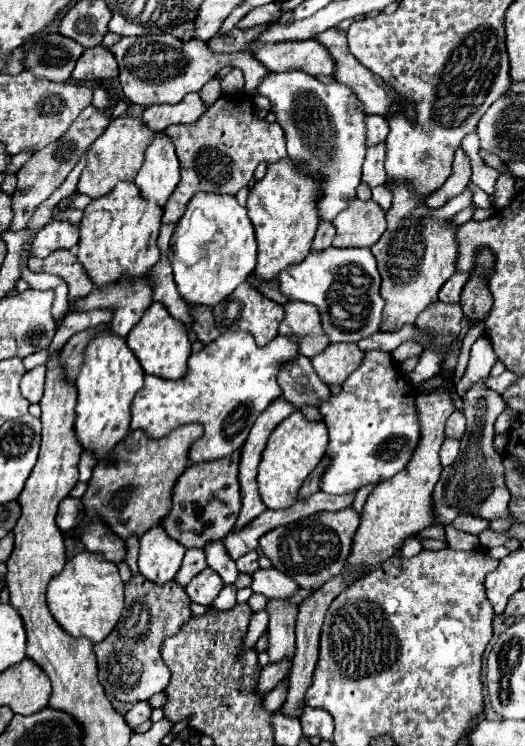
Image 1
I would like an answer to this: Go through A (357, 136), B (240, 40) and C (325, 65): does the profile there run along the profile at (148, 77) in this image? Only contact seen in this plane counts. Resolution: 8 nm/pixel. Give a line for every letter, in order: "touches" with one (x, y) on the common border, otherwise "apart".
A: touches (260, 82)
B: touches (223, 51)
C: touches (260, 62)

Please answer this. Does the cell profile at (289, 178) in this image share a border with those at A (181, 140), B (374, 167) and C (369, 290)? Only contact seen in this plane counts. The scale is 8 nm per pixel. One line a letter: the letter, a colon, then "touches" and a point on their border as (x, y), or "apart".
A: touches (277, 161)
B: apart
C: touches (293, 264)

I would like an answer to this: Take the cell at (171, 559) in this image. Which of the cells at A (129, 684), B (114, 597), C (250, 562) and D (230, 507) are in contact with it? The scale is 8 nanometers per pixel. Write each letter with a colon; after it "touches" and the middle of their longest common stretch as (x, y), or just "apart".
A: touches (154, 582)
B: apart
C: apart
D: touches (171, 537)

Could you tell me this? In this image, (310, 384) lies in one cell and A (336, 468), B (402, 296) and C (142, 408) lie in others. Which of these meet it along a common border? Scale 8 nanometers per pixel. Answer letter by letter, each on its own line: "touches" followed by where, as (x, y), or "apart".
A: touches (324, 401)
B: apart
C: touches (279, 370)

